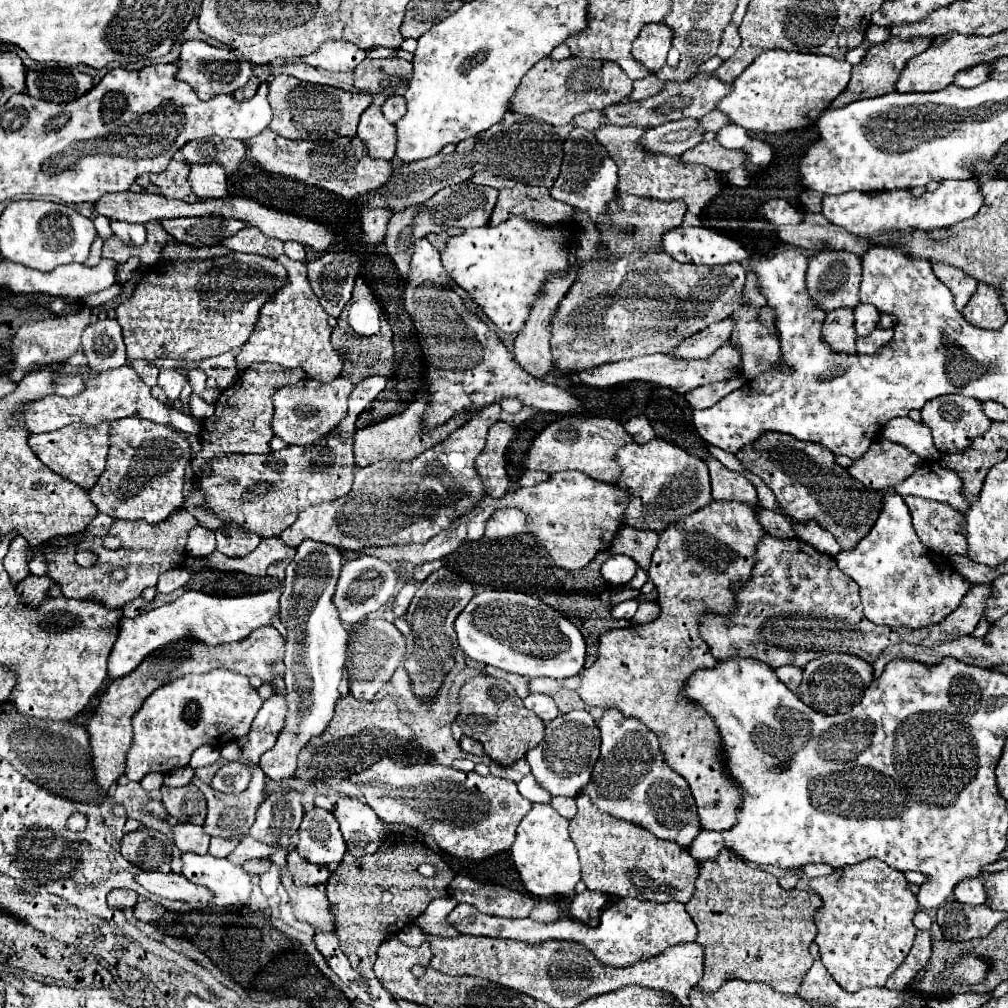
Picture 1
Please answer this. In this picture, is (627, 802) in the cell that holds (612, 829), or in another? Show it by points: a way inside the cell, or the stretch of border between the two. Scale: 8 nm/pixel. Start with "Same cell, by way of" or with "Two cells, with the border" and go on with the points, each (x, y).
Two cells, with the border (579, 795), (588, 797), (601, 813), (632, 822), (633, 825), (648, 830), (649, 833), (654, 834), (661, 841), (669, 841)

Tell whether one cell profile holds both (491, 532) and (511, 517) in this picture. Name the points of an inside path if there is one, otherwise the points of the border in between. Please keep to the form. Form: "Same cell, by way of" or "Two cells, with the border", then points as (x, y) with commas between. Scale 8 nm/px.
Same cell, by way of (501, 527)

